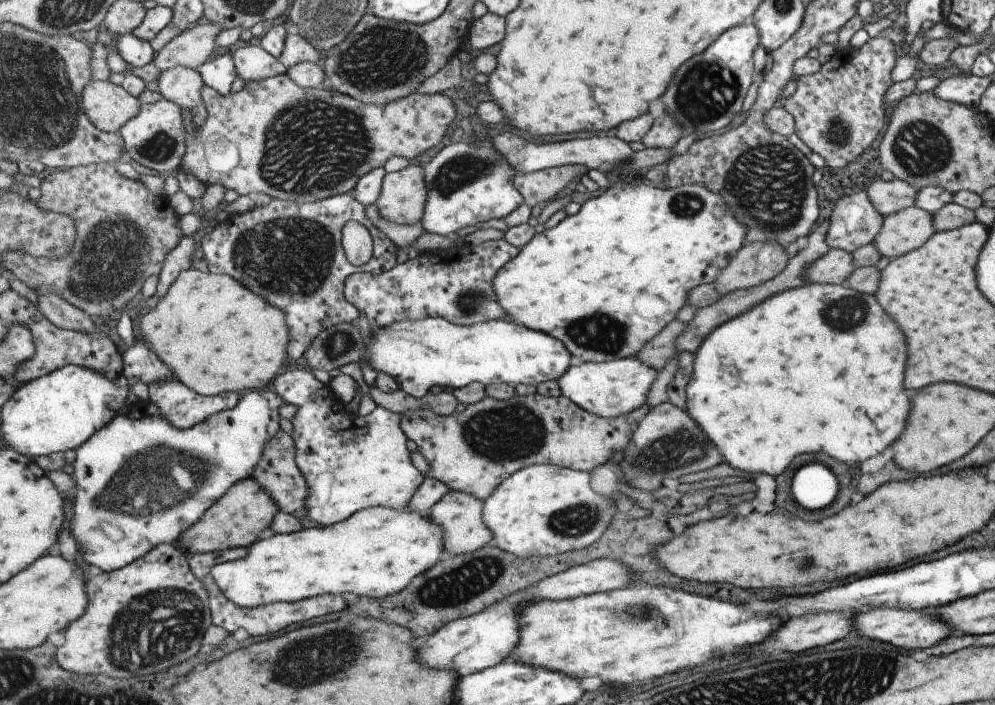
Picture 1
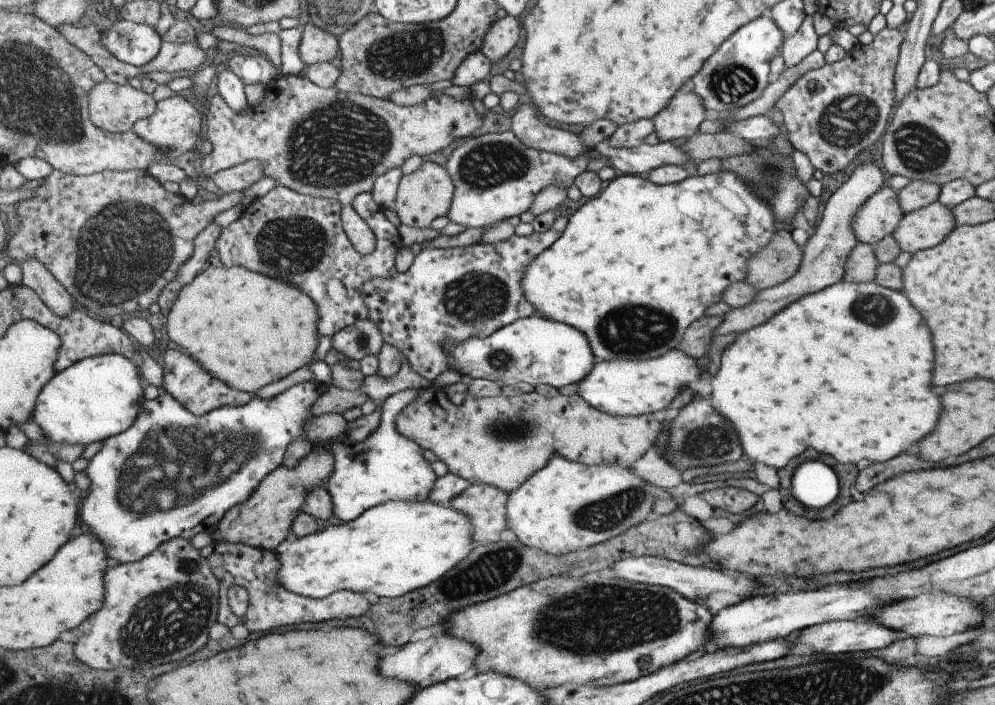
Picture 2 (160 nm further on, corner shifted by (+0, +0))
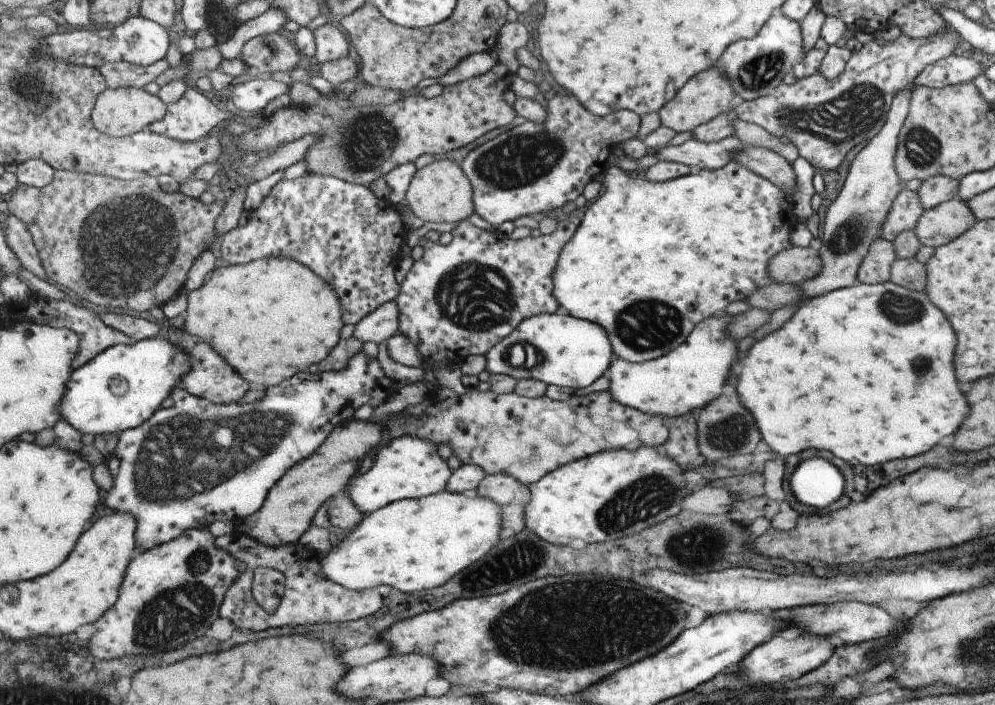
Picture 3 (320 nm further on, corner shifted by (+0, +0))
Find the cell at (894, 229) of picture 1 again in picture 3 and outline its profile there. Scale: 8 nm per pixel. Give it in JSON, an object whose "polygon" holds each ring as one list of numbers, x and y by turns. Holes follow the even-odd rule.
{"polygon":[[949,199,925,210,915,223,913,232,923,246,936,248,956,239,975,221,965,201]]}

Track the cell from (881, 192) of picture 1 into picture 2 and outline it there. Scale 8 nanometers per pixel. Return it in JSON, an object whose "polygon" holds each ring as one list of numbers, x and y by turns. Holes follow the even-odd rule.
{"polygon":[[911,181,905,188,897,191,898,203,903,214,937,201,940,188,941,186,934,182]]}

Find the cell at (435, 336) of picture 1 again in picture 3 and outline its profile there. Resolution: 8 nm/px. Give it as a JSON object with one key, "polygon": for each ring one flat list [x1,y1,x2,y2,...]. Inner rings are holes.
{"polygon":[[559,310,523,321,513,334,498,342,485,356,487,372,491,375,511,375,519,381,534,378,547,385,577,389,589,386,607,372,613,354,609,337,602,326]]}

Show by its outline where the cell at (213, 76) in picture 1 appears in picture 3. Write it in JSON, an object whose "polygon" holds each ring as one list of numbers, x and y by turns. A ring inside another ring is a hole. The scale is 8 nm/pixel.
{"polygon":[[273,79,252,81,232,86,227,93,232,103,243,112,260,112,277,96,287,94,290,84]]}

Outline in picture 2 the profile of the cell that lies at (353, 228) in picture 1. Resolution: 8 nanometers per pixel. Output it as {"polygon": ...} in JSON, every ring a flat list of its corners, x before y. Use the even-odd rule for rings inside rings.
{"polygon":[[283,75,275,82,267,84,261,104,249,107,242,113,234,111,221,94,211,98,207,110,206,132,213,150,200,160,199,170,205,182,209,184,213,176,224,170,249,161,265,161,268,164,266,176,275,178,277,184,315,198,332,198,342,202,342,223,347,236,361,254,371,254,376,247,376,234,370,224,355,210,355,198,361,193,371,193,380,176,403,166,411,156,431,156,451,146,459,138,469,138,469,134,473,134,483,124,485,118,477,114,470,91,464,100,436,93,425,102,403,106,391,99,346,93,337,86,325,88,307,77]]}

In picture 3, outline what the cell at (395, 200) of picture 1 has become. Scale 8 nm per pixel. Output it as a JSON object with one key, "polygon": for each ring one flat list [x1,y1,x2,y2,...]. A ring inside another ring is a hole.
{"polygon":[[434,160,419,169,406,194,413,214,423,222,457,222,467,220,476,213,474,186,461,164,451,160]]}

